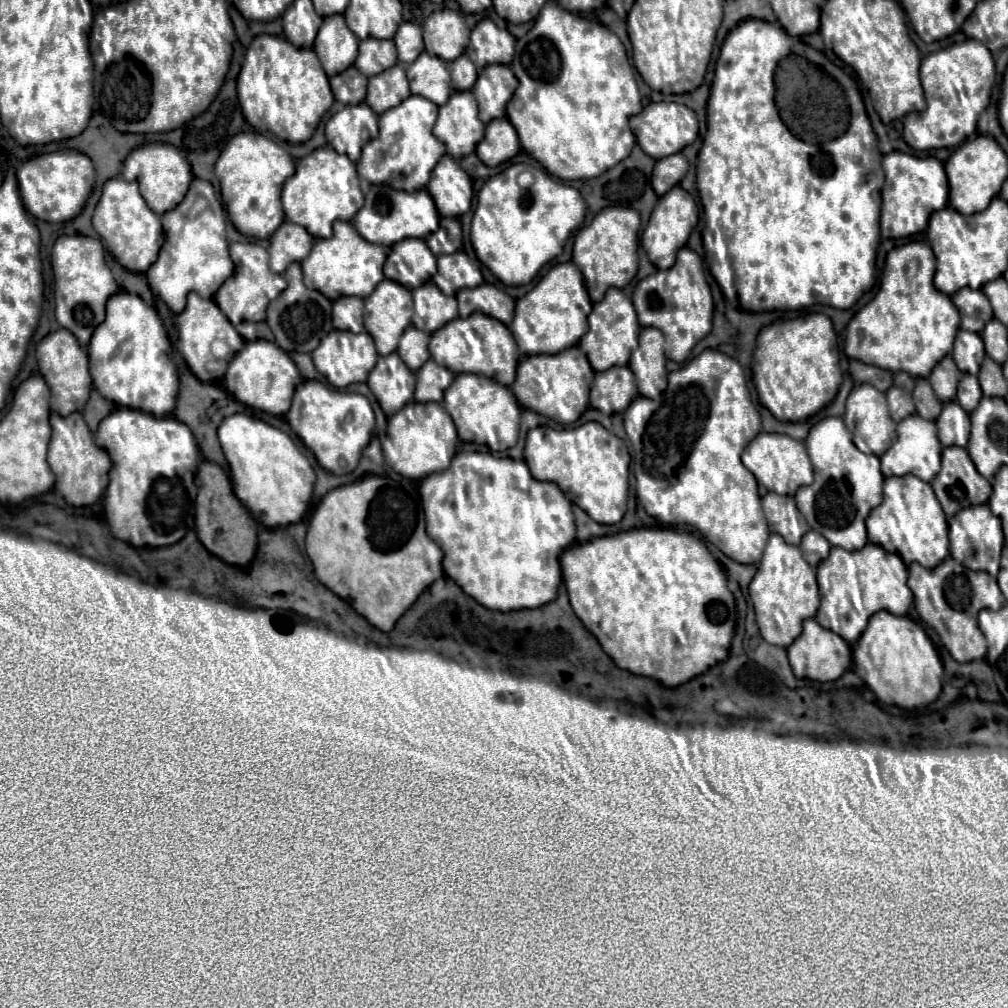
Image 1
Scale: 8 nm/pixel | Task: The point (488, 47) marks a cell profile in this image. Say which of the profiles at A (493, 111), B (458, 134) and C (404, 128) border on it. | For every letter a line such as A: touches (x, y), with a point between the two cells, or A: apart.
A: touches (495, 63)
B: apart
C: apart

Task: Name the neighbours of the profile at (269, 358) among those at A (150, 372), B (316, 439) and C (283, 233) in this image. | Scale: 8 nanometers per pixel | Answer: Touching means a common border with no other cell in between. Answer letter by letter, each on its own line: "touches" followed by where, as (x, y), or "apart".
A: apart
B: touches (292, 397)
C: apart

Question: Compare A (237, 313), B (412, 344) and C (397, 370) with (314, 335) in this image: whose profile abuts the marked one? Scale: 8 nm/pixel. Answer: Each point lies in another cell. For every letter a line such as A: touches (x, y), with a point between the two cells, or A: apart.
A: touches (277, 296)
B: apart
C: apart

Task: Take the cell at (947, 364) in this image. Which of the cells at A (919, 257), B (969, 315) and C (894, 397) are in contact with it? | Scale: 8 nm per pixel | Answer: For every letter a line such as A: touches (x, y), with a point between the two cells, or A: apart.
A: touches (936, 363)
B: apart
C: apart

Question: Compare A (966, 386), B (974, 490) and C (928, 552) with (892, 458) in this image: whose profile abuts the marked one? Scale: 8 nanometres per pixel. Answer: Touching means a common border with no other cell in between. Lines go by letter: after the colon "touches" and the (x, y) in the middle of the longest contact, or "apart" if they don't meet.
A: apart
B: touches (940, 466)
C: touches (908, 474)

